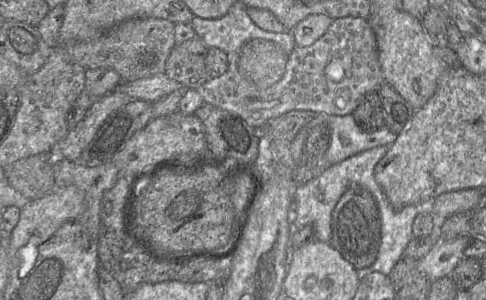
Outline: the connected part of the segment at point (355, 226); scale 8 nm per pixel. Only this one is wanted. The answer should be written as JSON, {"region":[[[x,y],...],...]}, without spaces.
{"region":[[[351,184],[332,211],[329,244],[356,270],[371,267],[381,243],[381,219],[376,200],[366,188]]]}

